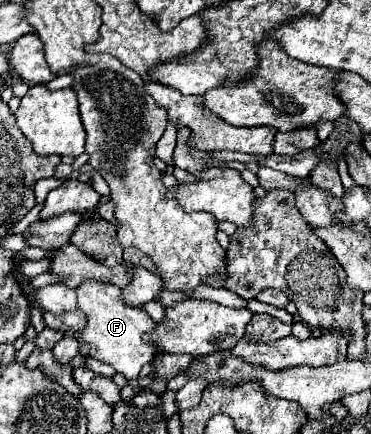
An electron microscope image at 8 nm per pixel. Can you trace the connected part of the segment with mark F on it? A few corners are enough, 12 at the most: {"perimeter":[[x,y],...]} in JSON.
{"perimeter":[[83,280],[81,340],[129,384],[155,358],[155,322],[121,288]]}

